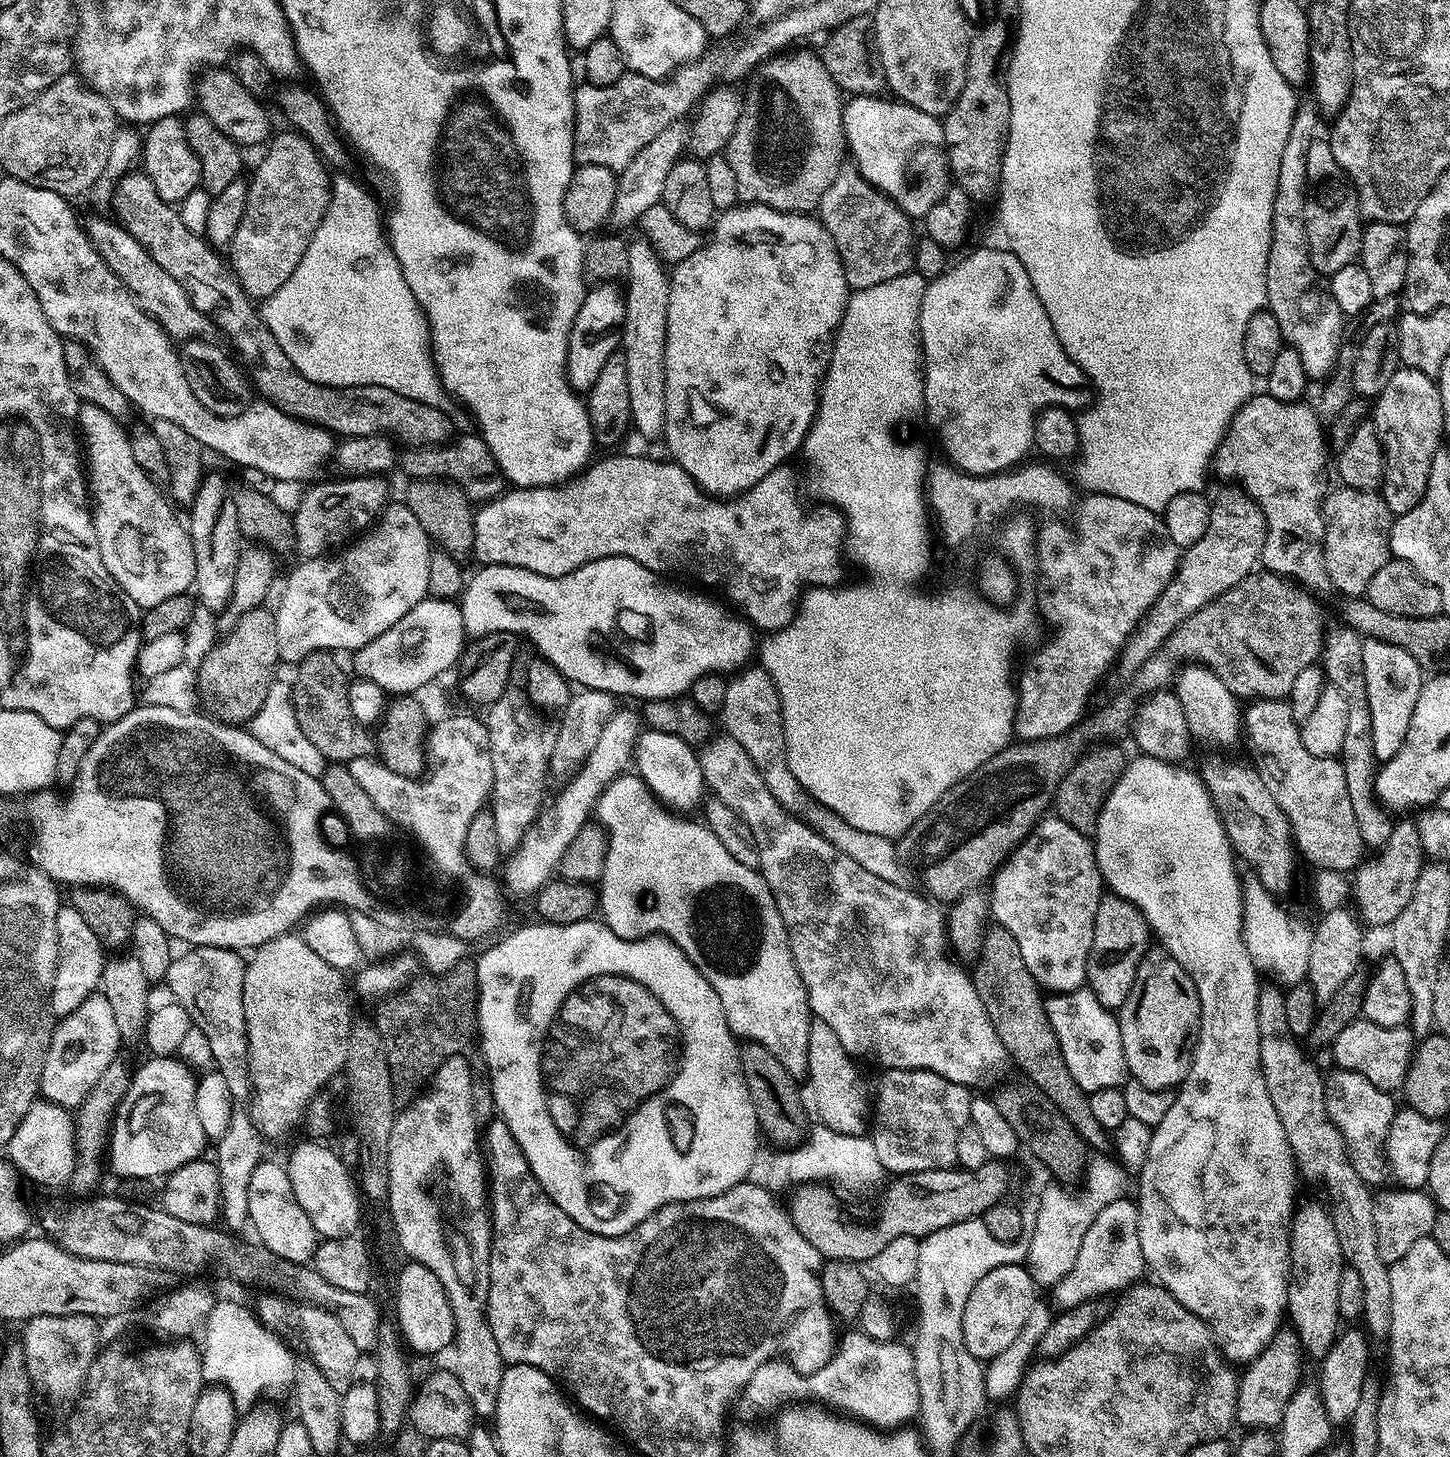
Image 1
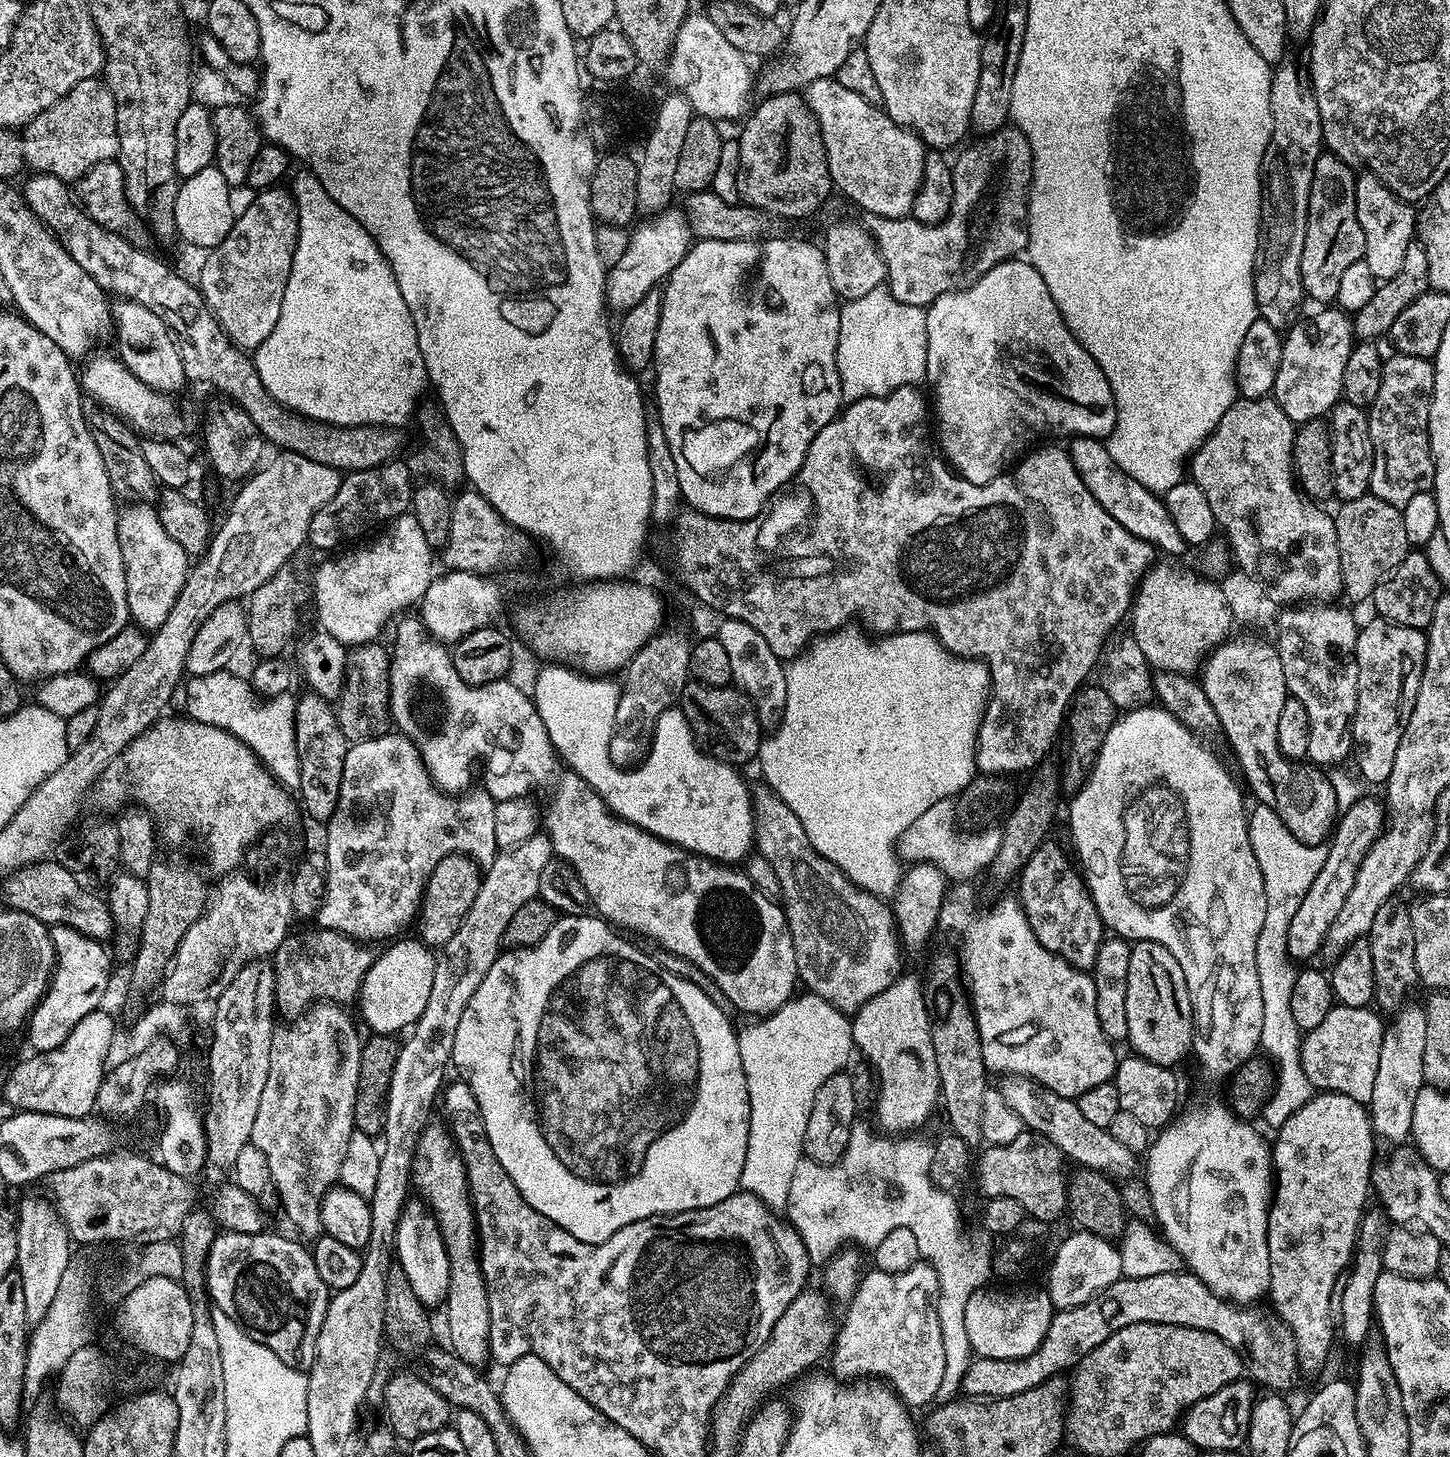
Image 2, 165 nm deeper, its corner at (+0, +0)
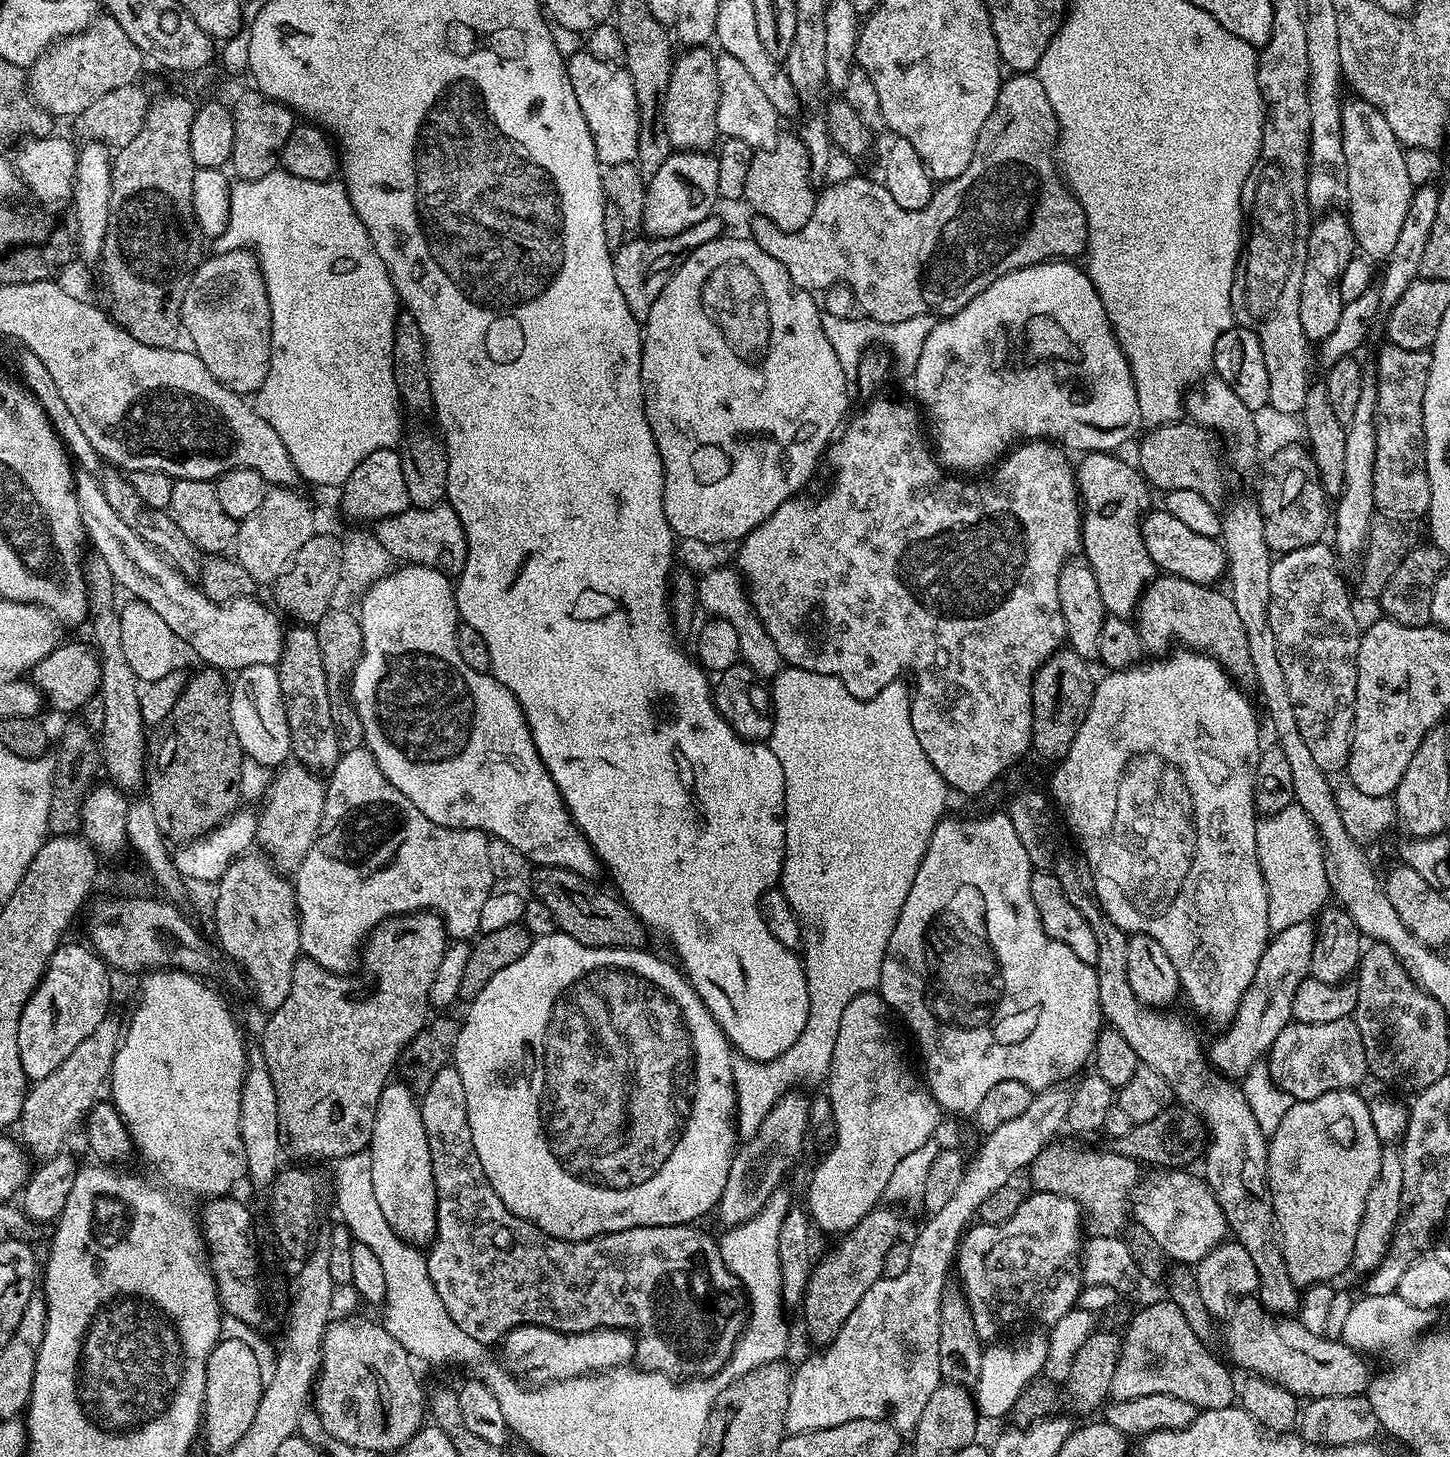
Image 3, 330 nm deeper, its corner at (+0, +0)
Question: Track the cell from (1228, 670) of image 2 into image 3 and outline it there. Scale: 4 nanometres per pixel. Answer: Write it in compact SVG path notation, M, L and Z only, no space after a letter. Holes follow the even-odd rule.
M1157 575L1141 592L1139 605L1134 613L1140 641L1149 653L1164 654L1173 647L1172 636L1177 636L1184 643L1181 645L1185 649L1214 657L1233 680L1251 681L1253 670L1246 630L1243 629L1231 595L1227 591L1219 592L1218 589L1216 586L1195 584L1186 578Z

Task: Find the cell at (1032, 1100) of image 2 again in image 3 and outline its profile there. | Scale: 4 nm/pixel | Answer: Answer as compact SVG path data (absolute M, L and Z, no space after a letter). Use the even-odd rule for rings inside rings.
M1152 1172L1147 1176L1148 1173L1139 1181L1130 1208L1134 1213L1135 1223L1150 1230L1154 1242L1162 1246L1164 1255L1169 1261L1195 1266L1206 1258L1208 1252L1225 1243L1230 1232L1228 1219L1224 1217L1224 1211L1220 1208L1216 1195L1199 1175L1191 1176L1188 1172Z

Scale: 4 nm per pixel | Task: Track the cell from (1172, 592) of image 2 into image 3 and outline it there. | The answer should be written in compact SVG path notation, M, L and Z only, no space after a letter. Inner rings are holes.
M1089 452L1079 457L1075 465L1076 487L1082 505L1080 539L1082 556L1092 569L1102 594L1102 606L1109 616L1131 617L1135 613L1140 594L1156 579L1156 563L1146 554L1142 542L1140 521L1149 511L1149 485L1135 467L1111 452Z

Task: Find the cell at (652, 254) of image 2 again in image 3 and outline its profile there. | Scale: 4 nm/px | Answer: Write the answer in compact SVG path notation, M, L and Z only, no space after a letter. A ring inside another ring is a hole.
M673 151L658 166L658 174L650 177L647 186L643 231L648 231L645 233L649 237L682 234L682 230L690 230L702 218L713 215L712 207L718 204L718 162L708 152Z

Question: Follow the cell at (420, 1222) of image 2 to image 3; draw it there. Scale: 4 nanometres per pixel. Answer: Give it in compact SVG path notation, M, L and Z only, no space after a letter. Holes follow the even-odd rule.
M389 1082L382 1090L382 1098L378 1098L378 1110L374 1118L372 1140L368 1144L370 1154L370 1178L374 1181L374 1198L378 1198L378 1206L382 1214L386 1214L386 1222L408 1244L417 1246L431 1245L436 1239L436 1187L434 1186L434 1170L430 1162L430 1146L426 1138L424 1113L418 1103L417 1093L407 1083Z

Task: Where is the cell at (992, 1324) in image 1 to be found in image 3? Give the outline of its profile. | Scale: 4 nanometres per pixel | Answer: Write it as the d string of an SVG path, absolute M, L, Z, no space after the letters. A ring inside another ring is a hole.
M1047 1335L1024 1336L1021 1340L1008 1340L1005 1344L992 1342L985 1347L982 1354L982 1370L978 1374L974 1385L974 1399L979 1415L988 1420L1000 1420L1008 1411L1015 1409L1020 1403L1021 1396L1029 1391L1032 1379L1044 1372L1044 1363L1048 1360L1048 1338Z

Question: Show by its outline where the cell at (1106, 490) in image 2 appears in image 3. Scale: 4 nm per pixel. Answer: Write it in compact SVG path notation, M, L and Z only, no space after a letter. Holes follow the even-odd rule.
M1163 510L1149 511L1140 521L1140 533L1142 542L1146 542L1146 554L1150 554L1161 573L1209 586L1215 585L1220 575L1225 575L1226 563L1221 541L1194 534L1194 530L1189 530L1181 520L1174 518L1174 514Z

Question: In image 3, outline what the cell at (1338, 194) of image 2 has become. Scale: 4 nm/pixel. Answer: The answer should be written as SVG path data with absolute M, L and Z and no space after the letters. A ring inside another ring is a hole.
M1329 210L1319 217L1320 220L1311 225L1308 233L1308 257L1306 258L1306 270L1302 274L1302 294L1298 298L1298 318L1302 321L1302 330L1310 342L1321 342L1334 334L1338 320L1342 315L1344 300L1339 290L1339 280L1343 271L1354 257L1354 241L1352 228L1348 225L1347 215L1340 210Z

